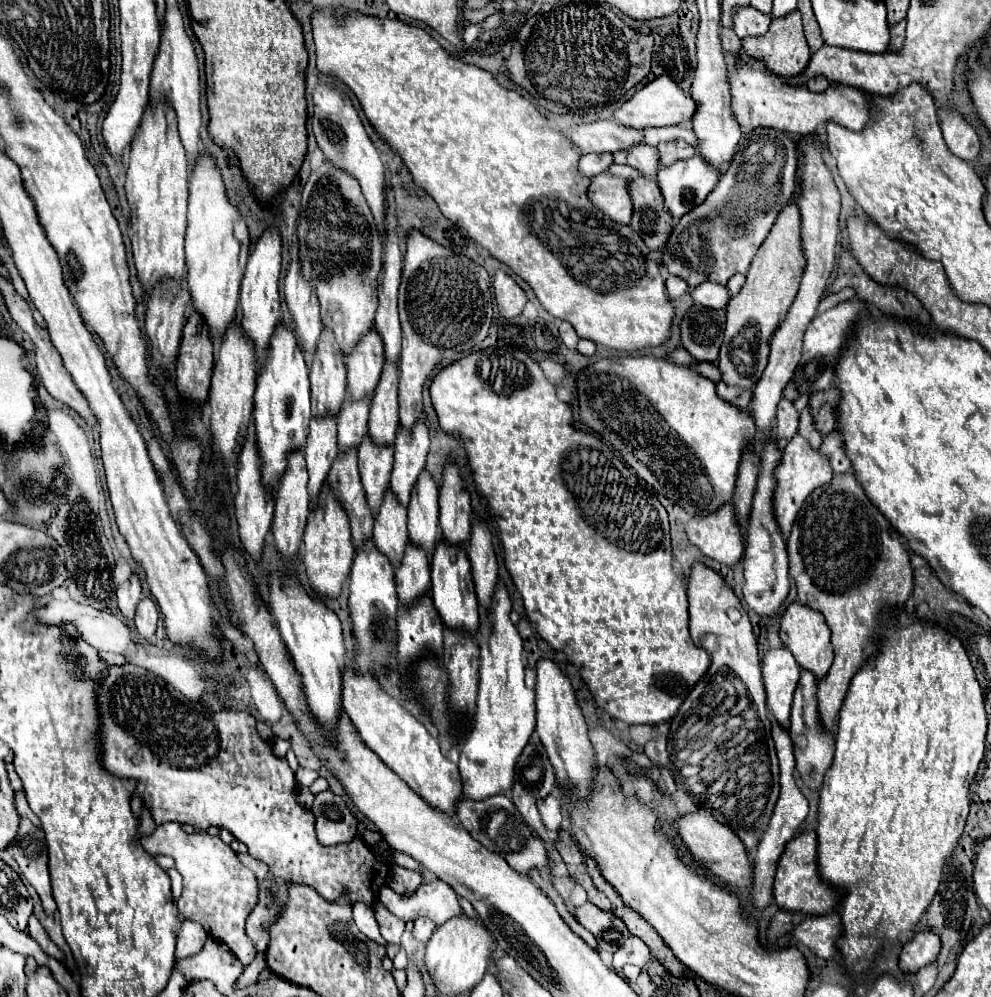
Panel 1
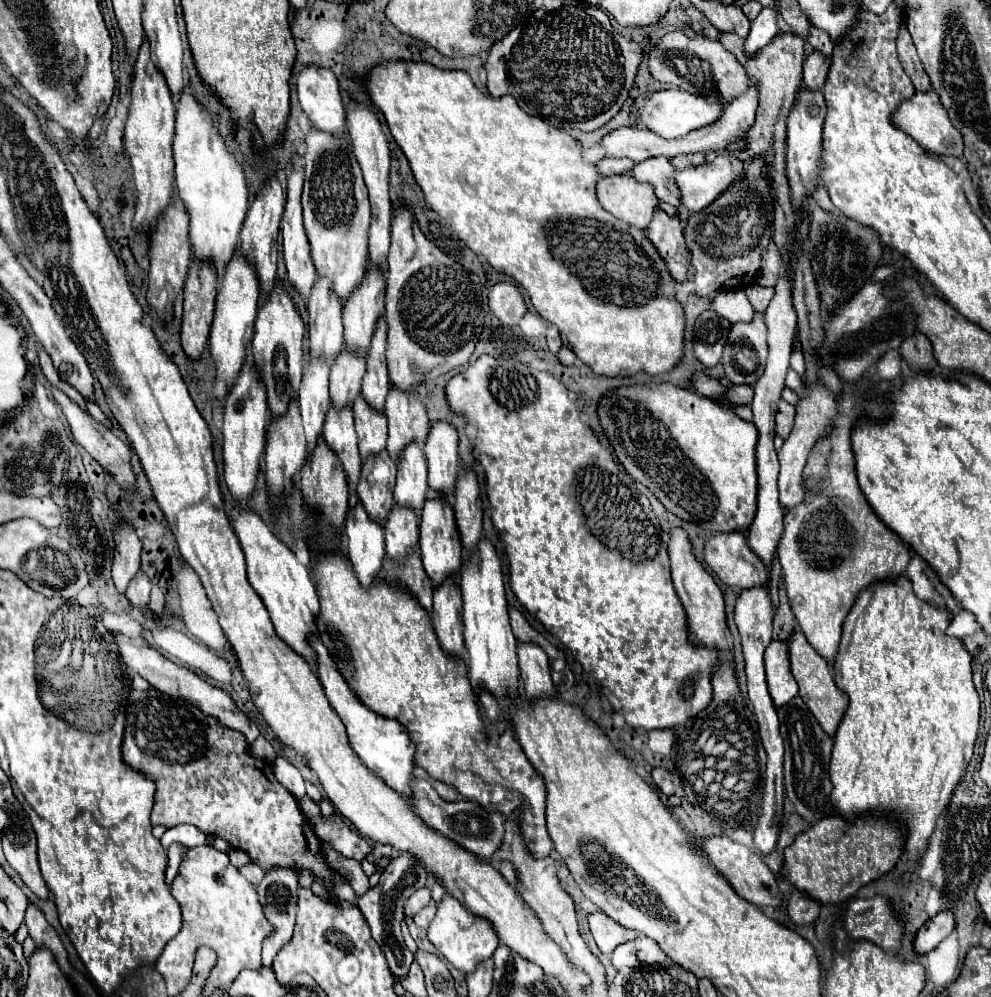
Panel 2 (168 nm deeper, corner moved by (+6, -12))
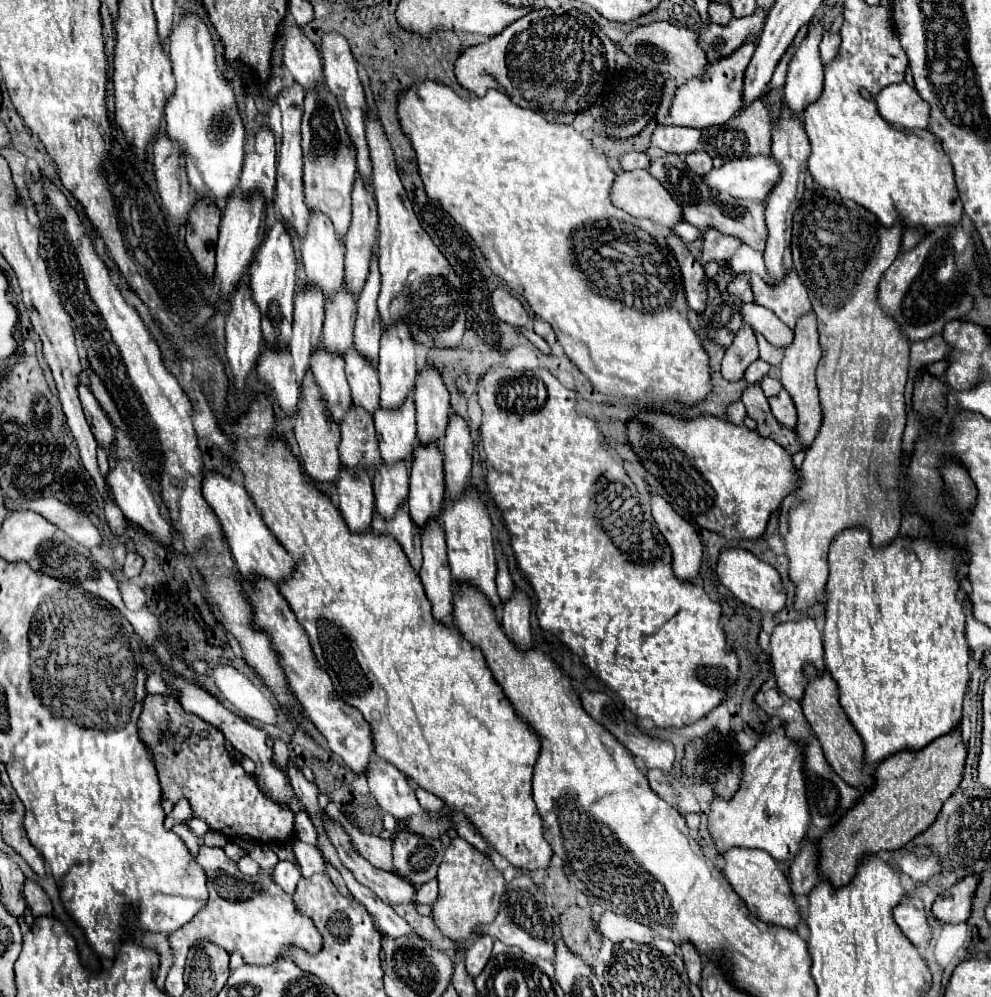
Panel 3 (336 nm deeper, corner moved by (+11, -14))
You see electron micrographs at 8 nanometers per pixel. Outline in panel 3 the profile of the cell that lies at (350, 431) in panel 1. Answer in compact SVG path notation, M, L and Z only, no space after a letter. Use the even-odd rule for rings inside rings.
M340 288L340 294L332 302L326 302L324 318L324 346L328 352L340 354L342 358L352 348L354 342L354 324L356 324L356 302L354 298Z

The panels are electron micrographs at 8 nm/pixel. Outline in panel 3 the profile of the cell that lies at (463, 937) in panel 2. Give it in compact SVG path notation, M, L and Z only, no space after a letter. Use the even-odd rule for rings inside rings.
M452 838L446 848L444 860L438 868L438 900L432 906L432 918L442 936L450 938L456 944L468 948L474 938L480 934L474 932L478 926L488 926L494 922L500 900L504 896L504 878L482 852L478 852L464 838Z

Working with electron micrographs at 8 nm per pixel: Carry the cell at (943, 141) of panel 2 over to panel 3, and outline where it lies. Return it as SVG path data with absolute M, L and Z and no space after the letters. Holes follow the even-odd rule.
M906 82L884 88L878 96L874 96L880 116L888 124L898 124L902 128L930 128L930 104L920 98L914 86Z

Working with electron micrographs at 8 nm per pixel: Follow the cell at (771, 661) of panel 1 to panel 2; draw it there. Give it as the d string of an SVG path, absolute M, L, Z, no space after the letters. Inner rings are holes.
M773 640L765 652L765 668L767 668L767 684L775 706L783 706L797 696L797 682L791 674L791 662L787 652L787 642Z

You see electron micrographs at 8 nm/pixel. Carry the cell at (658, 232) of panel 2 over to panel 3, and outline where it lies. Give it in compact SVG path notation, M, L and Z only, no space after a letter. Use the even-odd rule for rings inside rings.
M670 230L670 234L668 234L668 248L680 266L686 302L694 312L700 314L706 308L706 282L708 282L708 278L704 274L704 268L698 264L698 260L692 256L692 252L686 248L682 238L674 230Z

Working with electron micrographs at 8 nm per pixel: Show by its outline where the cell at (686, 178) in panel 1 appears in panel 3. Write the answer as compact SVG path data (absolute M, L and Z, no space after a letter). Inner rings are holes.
M756 156L724 162L720 168L704 174L702 180L710 190L730 194L736 200L762 202L778 176L780 170L770 156Z

